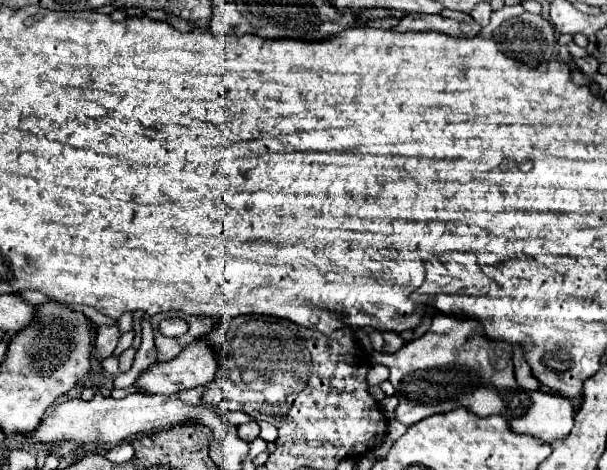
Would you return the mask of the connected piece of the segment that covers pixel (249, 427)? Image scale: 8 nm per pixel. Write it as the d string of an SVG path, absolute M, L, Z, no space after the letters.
M253 421L243 423L243 425L239 425L239 427L237 427L237 435L239 435L243 441L251 443L255 437L259 437L259 425L257 425L257 423L253 423Z

